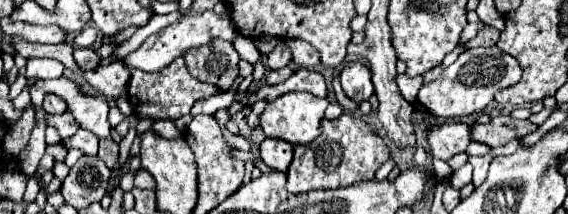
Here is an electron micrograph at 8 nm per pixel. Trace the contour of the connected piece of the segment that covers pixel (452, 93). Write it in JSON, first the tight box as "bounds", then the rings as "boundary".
{"bounds":[418,46,522,118],"boundary":[[[498,46],[474,48],[474,50],[462,52],[458,60],[452,66],[444,68],[436,80],[424,84],[418,92],[418,102],[432,116],[436,112],[442,118],[460,118],[466,114],[482,112],[494,100],[494,94],[498,90],[518,84],[520,78],[522,78],[522,72],[518,62],[510,54],[502,52]]]}

